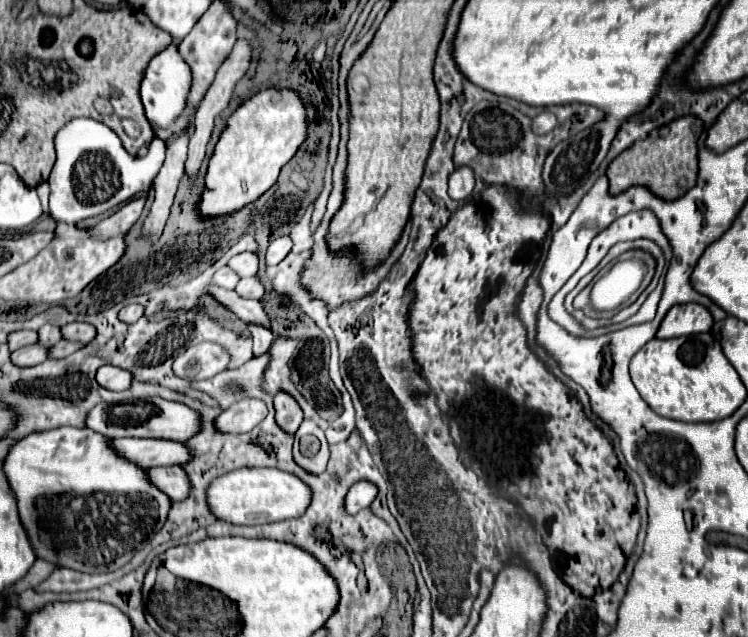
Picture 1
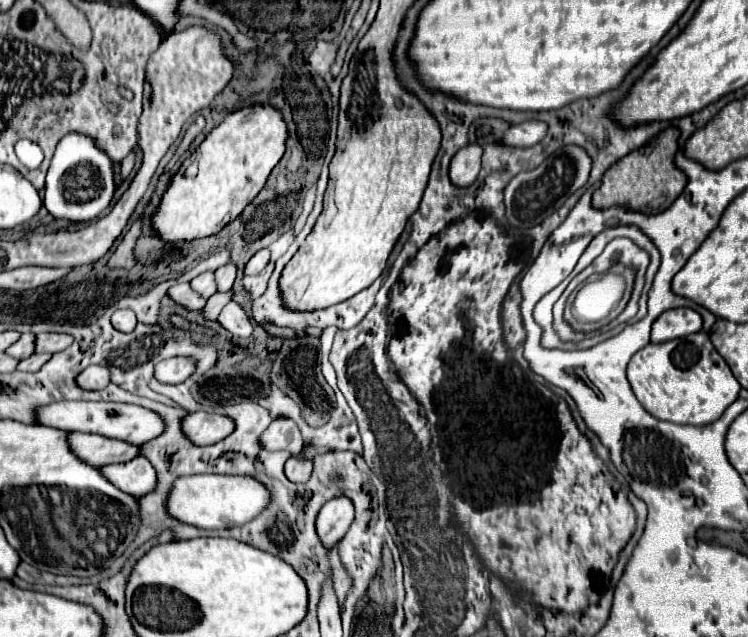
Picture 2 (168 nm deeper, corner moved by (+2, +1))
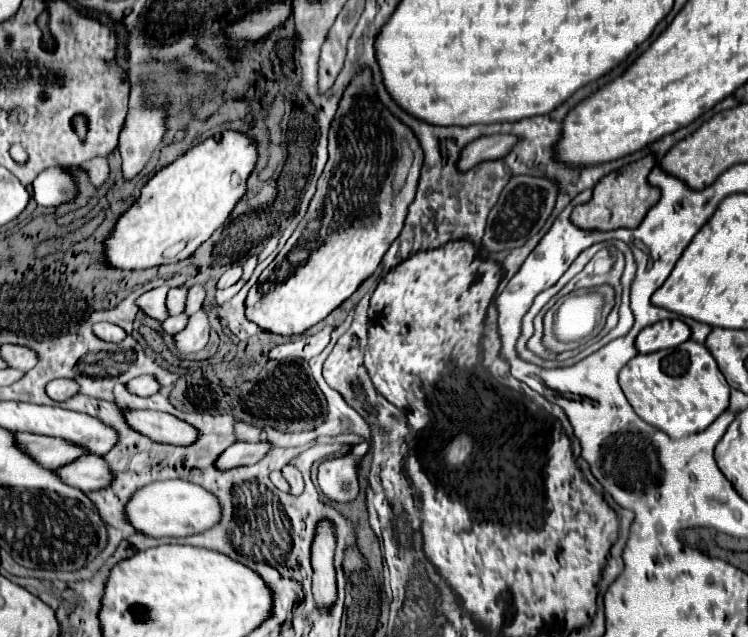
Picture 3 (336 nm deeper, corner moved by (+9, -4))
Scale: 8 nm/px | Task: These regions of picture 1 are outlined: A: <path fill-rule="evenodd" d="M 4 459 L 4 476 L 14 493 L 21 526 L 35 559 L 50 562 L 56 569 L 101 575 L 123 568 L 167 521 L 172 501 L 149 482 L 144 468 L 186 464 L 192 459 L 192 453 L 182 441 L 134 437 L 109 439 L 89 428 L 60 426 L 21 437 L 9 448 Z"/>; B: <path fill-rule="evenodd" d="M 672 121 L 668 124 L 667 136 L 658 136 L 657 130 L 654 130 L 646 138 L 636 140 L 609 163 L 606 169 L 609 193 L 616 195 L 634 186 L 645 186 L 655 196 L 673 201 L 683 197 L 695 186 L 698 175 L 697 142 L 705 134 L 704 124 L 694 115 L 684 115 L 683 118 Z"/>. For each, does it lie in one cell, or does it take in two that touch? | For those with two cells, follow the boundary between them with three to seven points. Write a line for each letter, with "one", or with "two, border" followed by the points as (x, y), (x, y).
A: two, border (109, 439), (107, 444), (112, 449), (143, 469)
B: one

